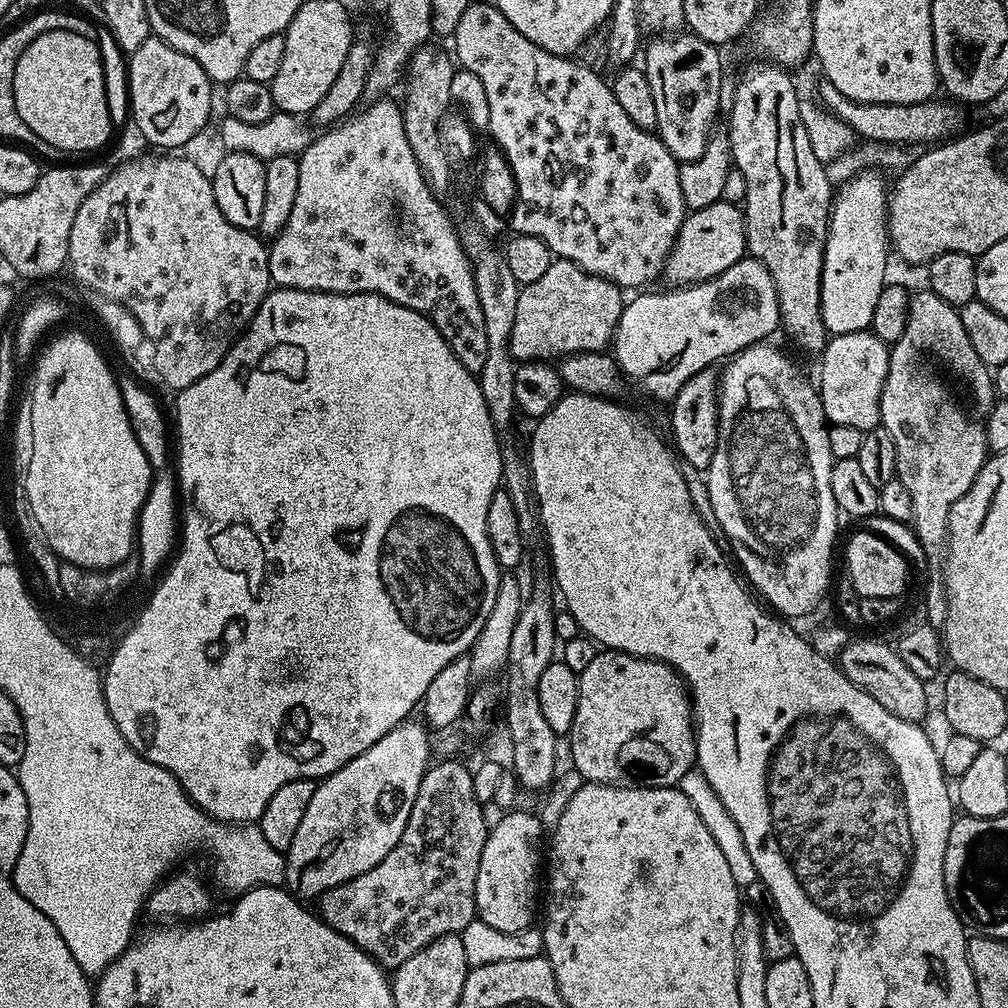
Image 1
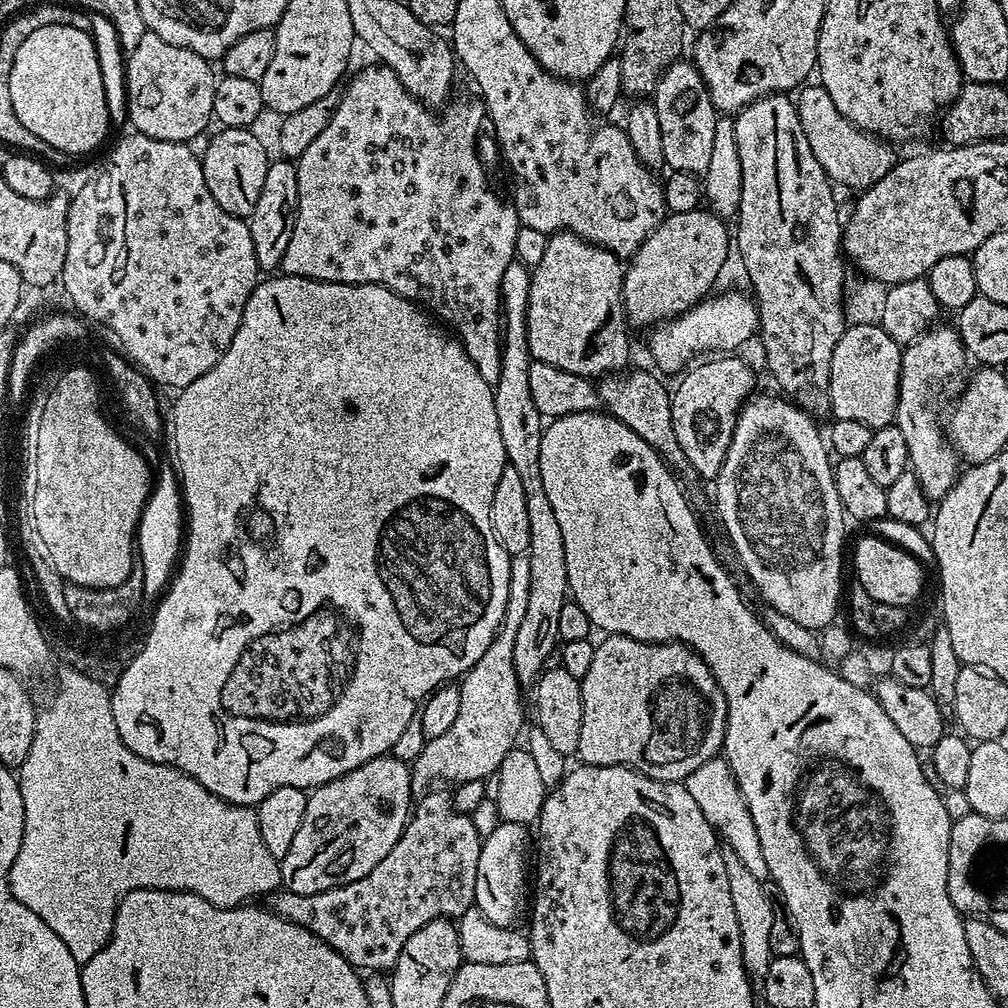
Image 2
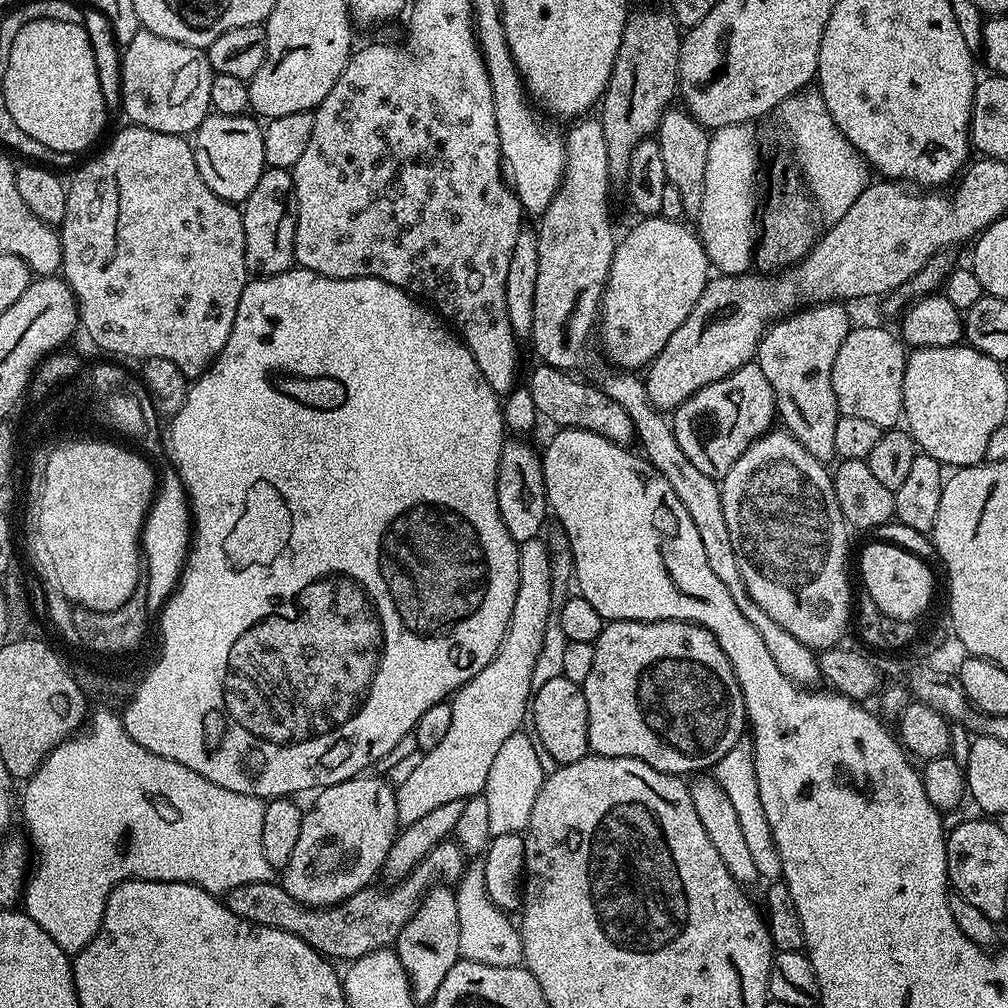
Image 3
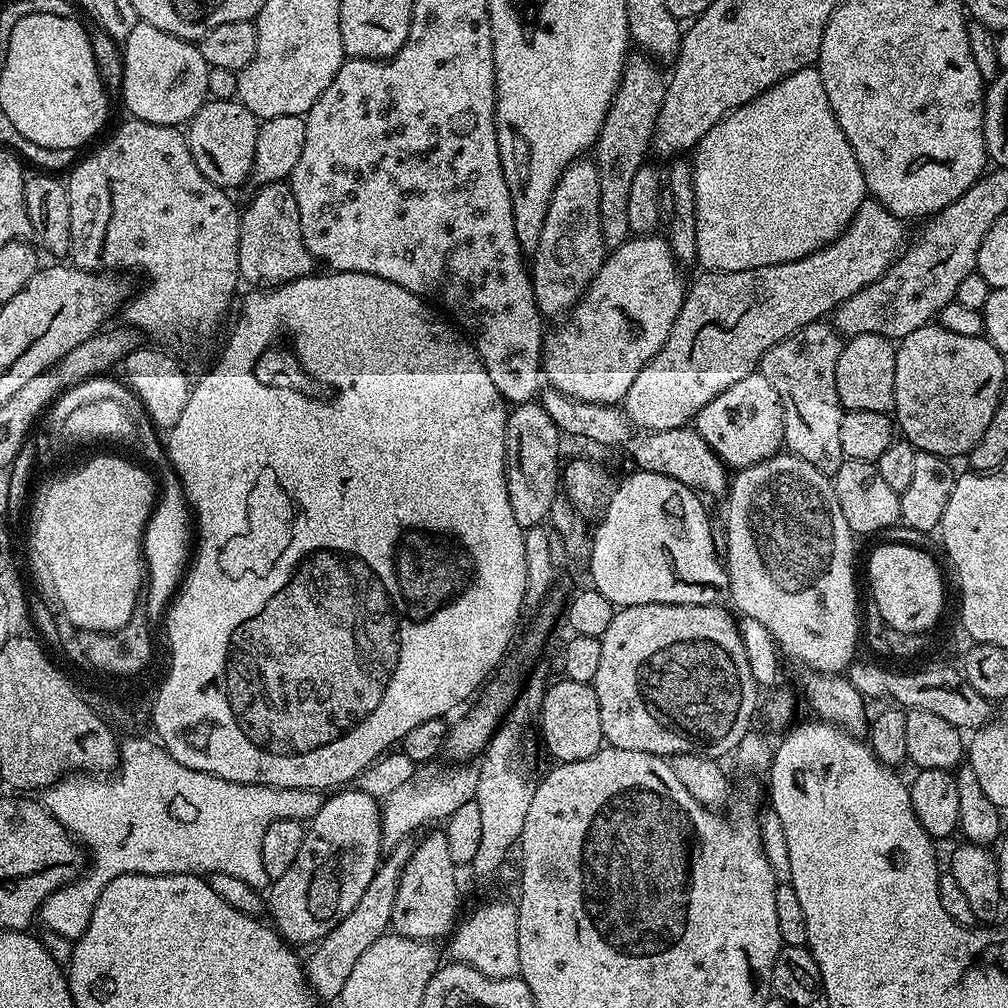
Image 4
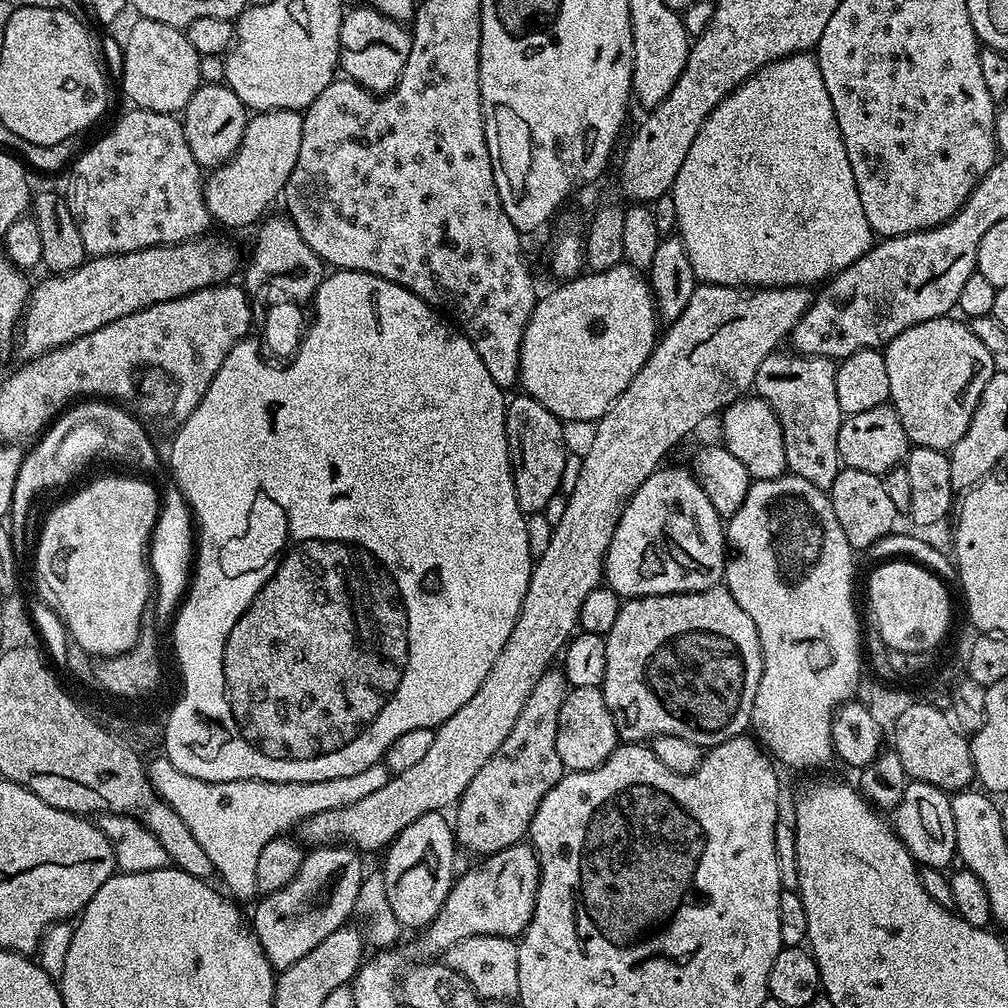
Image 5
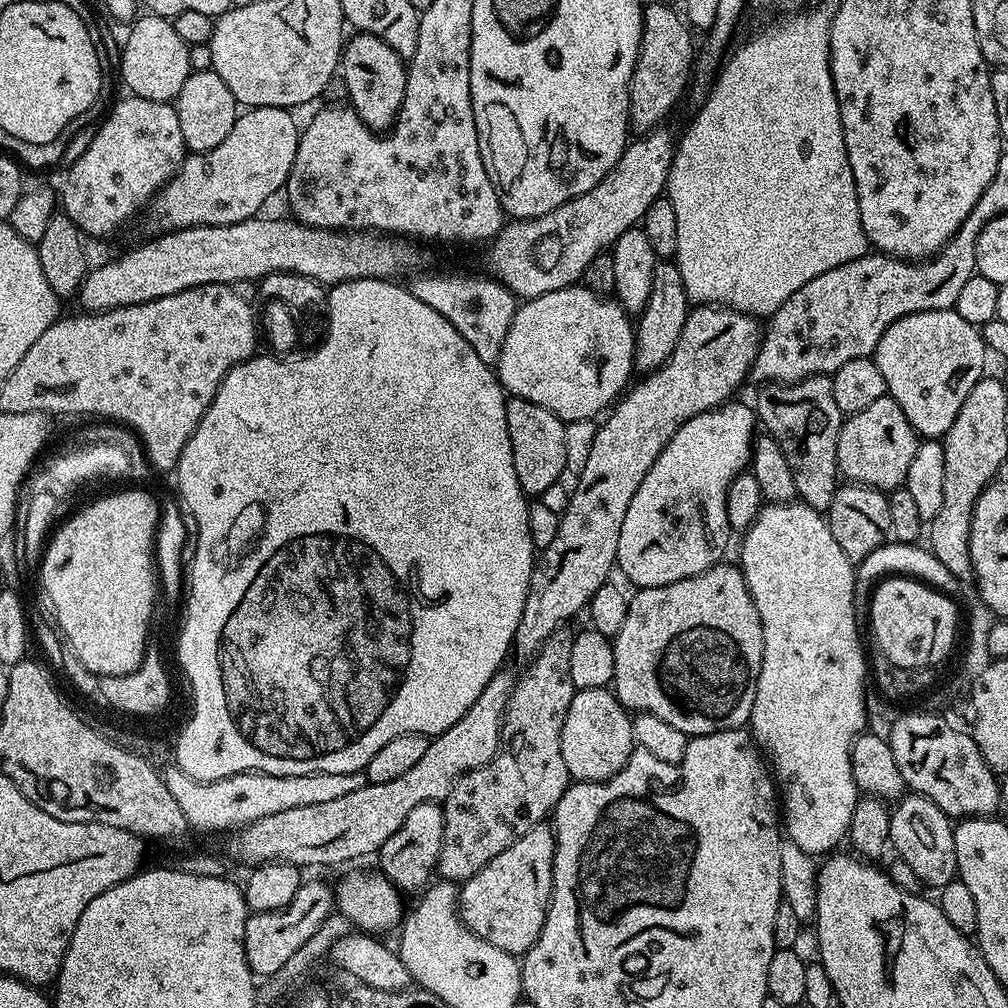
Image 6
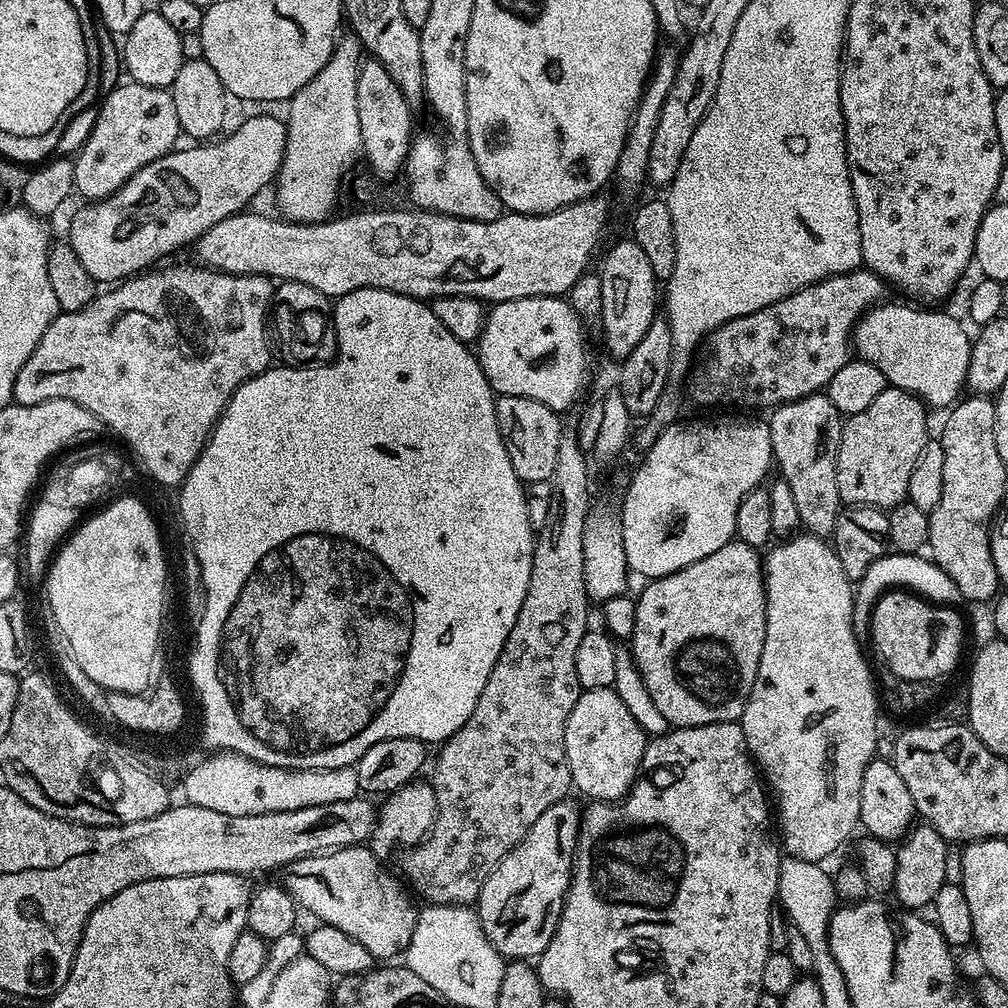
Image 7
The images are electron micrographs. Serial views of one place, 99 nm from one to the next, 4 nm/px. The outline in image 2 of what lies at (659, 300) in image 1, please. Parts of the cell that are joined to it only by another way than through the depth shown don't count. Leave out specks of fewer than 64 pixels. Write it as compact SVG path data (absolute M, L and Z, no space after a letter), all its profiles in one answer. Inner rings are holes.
M724 292L721 296L709 295L673 320L666 320L651 329L652 337L648 348L652 351L652 360L661 368L659 371L685 371L697 359L699 352L704 354L732 354L748 339L757 335L760 326L760 309L751 295L743 296L740 292Z

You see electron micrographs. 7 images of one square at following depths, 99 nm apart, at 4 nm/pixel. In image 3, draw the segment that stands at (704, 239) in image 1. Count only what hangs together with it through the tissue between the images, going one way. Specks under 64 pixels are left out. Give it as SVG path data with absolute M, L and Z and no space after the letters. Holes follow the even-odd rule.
M662 215L646 216L637 221L625 236L619 237L598 317L598 344L600 340L612 363L609 365L620 370L640 370L651 364L662 346L670 342L670 334L686 322L686 314L694 310L694 302L702 298L702 290L710 279L708 255L695 227L687 228L683 219L671 220Z

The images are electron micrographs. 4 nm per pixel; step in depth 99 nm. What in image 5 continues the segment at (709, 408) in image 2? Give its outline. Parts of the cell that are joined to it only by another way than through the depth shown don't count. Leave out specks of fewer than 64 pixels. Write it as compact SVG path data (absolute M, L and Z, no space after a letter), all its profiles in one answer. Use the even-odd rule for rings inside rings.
M745 394L723 409L724 440L723 447L734 454L746 466L753 480L769 480L778 478L788 472L786 462L786 442L782 438L782 426L778 418L763 398L755 394Z

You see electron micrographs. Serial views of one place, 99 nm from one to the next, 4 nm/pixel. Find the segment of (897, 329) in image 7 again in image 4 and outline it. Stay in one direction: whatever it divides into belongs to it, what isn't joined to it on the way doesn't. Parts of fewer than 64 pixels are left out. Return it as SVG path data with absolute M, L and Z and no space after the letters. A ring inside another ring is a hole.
M933 322L906 334L896 344L894 362L894 420L902 431L903 439L910 441L921 452L938 454L945 458L963 457L986 434L986 426L1000 404L1000 393L1005 391L1004 360L1002 353L983 336L966 338L966 334L950 334Z

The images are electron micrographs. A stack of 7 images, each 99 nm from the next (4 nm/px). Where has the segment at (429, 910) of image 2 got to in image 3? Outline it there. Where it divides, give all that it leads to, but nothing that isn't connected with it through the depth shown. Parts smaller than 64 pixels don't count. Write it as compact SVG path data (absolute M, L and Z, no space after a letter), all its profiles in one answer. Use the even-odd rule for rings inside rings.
M447 840L431 850L407 877L386 886L390 888L369 886L358 890L348 900L331 904L328 908L309 908L306 904L300 904L286 894L283 883L272 880L234 886L234 890L226 893L226 903L228 909L238 914L238 918L246 918L246 922L286 930L305 940L315 952L333 962L351 962L379 948L392 948L406 922L417 912L421 898L429 888L435 887L439 881L455 883L463 875L465 867L464 852L455 841Z

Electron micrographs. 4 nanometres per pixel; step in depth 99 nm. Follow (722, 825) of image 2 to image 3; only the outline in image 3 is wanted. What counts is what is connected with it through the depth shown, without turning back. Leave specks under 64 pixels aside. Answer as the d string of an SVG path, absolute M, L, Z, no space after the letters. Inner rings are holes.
M741 738L734 747L726 750L722 758L714 765L714 779L717 785L726 792L738 814L747 849L750 850L754 864L757 866L759 879L764 882L779 880L782 877L782 858L778 858L778 846L774 846L774 834L770 834L770 822L766 822L766 810L762 810L762 798L758 798L758 776L754 770L752 741Z

